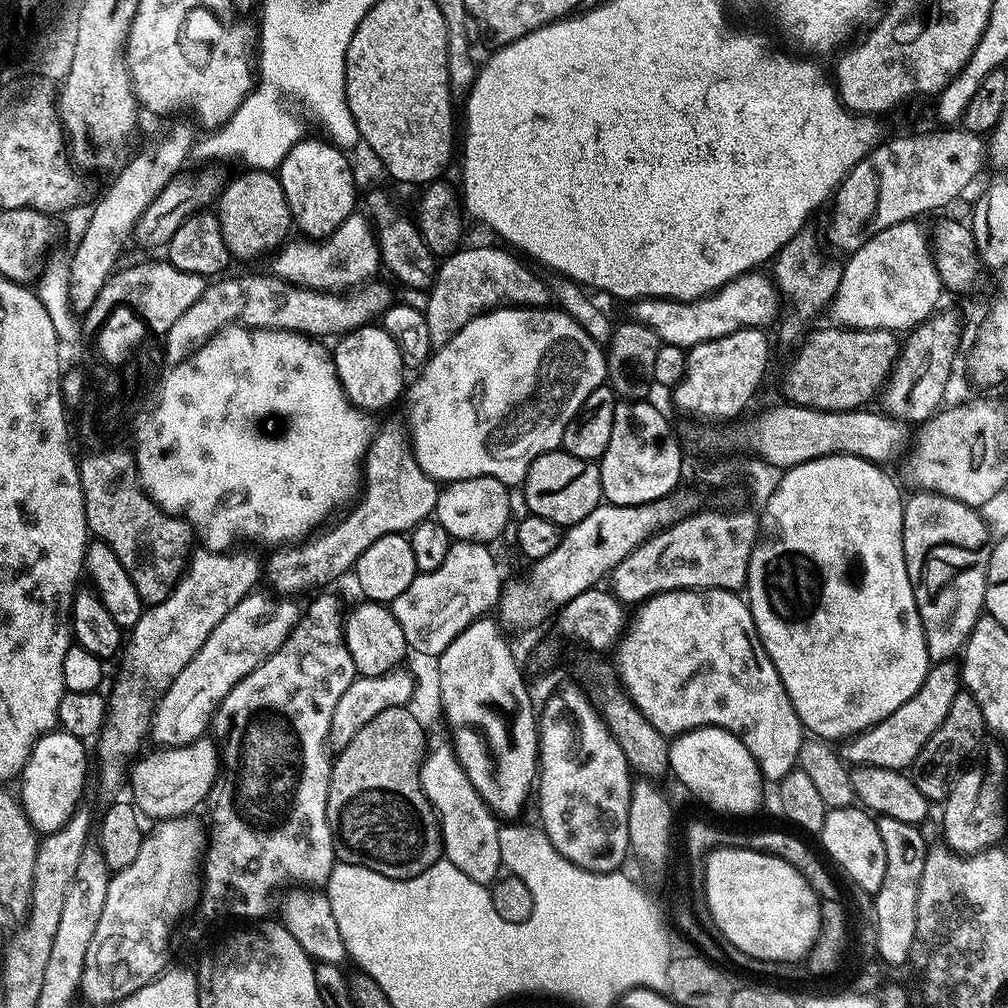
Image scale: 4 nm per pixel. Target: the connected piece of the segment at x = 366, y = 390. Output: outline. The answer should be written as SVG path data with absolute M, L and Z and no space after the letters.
M366 323L341 335L336 342L336 348L332 352L332 361L336 363L336 376L344 387L344 393L356 407L376 414L379 408L388 407L399 396L401 399L406 388L406 369L402 354L398 354L398 345L394 343L394 338L390 338L390 334L386 334L386 330L379 323Z

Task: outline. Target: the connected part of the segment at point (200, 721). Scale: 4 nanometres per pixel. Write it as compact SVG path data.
M260 590L253 591L244 596L242 602L238 602L238 606L234 606L234 610L230 610L230 614L226 614L226 618L222 618L222 622L218 622L218 626L214 626L210 638L206 638L206 642L202 642L198 654L194 654L190 658L190 662L186 662L186 666L172 679L168 689L162 693L155 705L150 736L151 739L157 740L155 742L157 745L183 746L197 743L201 739L199 736L207 728L209 731L210 721L215 717L216 709L228 697L232 687L242 678L246 678L246 674L253 672L270 654L274 654L283 646L286 638L300 620L302 608L301 605L298 606L292 601L295 599L282 599L284 600L278 604L270 597L263 596Z

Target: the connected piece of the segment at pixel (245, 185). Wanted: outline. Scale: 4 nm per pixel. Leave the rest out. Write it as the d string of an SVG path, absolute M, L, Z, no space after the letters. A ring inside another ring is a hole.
M249 169L242 178L227 183L217 197L217 206L221 236L233 259L250 260L268 250L279 249L289 237L288 230L294 222L280 179L268 170Z

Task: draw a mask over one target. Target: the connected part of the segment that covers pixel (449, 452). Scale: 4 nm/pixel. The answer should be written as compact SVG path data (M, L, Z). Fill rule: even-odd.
M501 306L495 307L491 311L481 312L480 315L472 317L472 320L466 322L461 329L457 330L443 348L435 349L432 355L428 357L428 363L425 364L423 368L419 369L417 376L420 377L418 377L413 384L411 381L410 387L406 392L406 400L408 396L409 402L412 403L412 436L410 435L410 447L415 453L418 466L431 480L437 482L451 482L453 480L469 480L470 478L478 478L479 476L493 476L501 480L503 484L509 486L515 486L516 484L516 486L520 486L524 483L524 479L528 473L528 467L530 467L540 455L544 452L555 452L561 447L566 426L578 414L578 410L584 405L586 398L590 398L590 394L605 383L606 377L609 375L610 371L605 349L601 347L599 343L592 340L590 334L582 328L579 322L573 320L567 312L561 310L554 310L554 312L550 311L551 310L537 310L535 307ZM556 336L572 336L572 338L566 338L566 342L560 342L560 344L566 344L566 348L572 348L572 358L574 358L572 364L576 366L576 388L582 388L584 376L586 376L586 380L588 380L586 384L588 384L589 390L578 390L576 396L572 398L570 406L566 404L566 408L564 408L566 412L530 412L530 406L528 406L528 410L526 410L526 408L524 408L524 410L518 408L518 412L506 412L508 406L510 406L510 402L516 402L518 398L526 396L526 394L532 390L532 386L534 386L534 376L536 376L536 374L534 374L536 362L538 362L540 354L544 352L544 348L550 346L550 344L556 340ZM488 382L494 382L494 392L488 392L488 398L486 398L486 400L468 400L476 388L480 388L482 384L486 386Z

